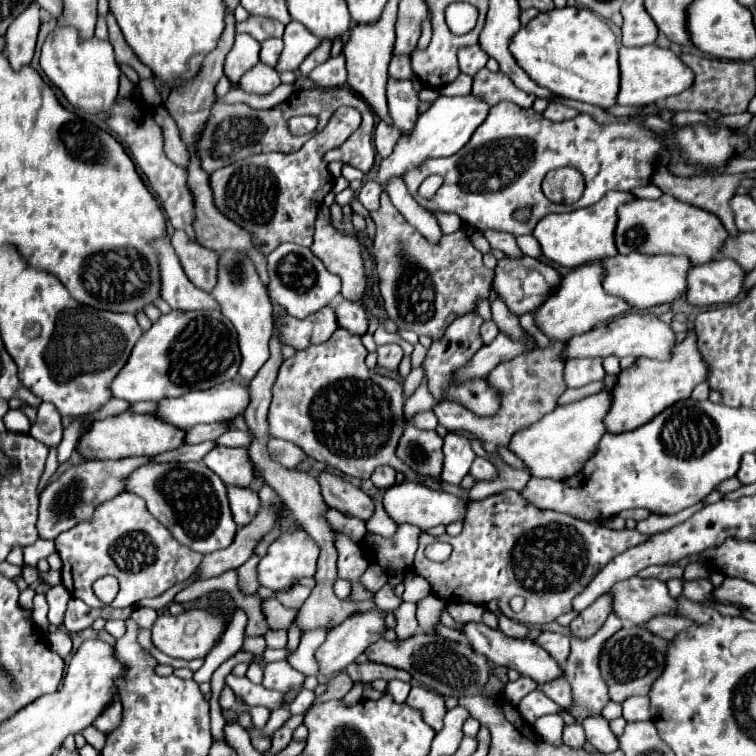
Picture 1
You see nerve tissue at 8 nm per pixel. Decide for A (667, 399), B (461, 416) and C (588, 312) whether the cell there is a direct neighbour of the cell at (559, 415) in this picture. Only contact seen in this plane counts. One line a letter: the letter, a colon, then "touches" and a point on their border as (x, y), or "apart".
A: touches (606, 412)
B: touches (530, 423)
C: apart

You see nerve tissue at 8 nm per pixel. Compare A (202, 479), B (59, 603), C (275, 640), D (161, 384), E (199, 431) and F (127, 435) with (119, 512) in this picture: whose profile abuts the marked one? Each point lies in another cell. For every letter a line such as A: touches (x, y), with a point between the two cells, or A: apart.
A: touches (163, 524)
B: touches (66, 589)
C: apart
D: apart
E: apart
F: apart

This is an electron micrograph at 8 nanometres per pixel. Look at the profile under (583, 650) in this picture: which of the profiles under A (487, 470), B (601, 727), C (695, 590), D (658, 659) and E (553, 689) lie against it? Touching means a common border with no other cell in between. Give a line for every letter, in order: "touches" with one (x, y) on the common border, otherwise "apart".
A: apart
B: touches (590, 715)
C: apart
D: touches (599, 665)
E: touches (572, 693)

